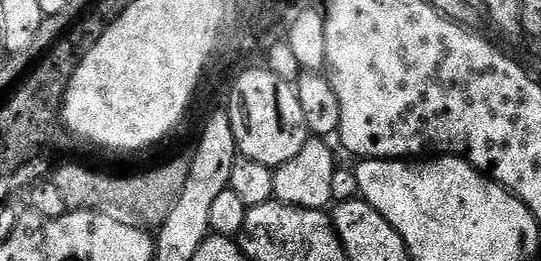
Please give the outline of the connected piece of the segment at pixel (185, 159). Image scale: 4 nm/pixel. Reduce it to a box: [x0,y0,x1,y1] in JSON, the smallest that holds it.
[52,154,190,229]

